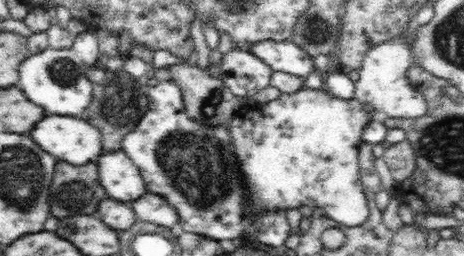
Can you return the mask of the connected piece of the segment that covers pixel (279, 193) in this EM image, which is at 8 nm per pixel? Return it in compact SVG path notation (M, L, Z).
M303 86L293 93L280 93L271 101L248 103L225 124L227 136L239 174L242 192L240 207L244 221L252 219L250 227L273 213L286 213L302 206L318 209L331 221L346 227L361 226L369 216L369 208L361 181L361 146L363 133L374 120L374 105L354 95L342 97L328 89L310 89Z

